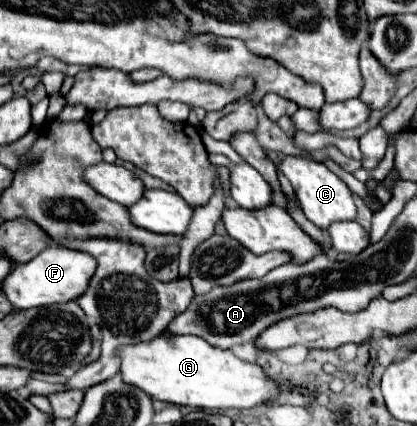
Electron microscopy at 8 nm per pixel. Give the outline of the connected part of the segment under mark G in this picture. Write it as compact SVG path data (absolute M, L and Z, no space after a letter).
M163 332L149 342L125 344L117 350L121 358L121 380L137 386L153 400L191 408L253 408L279 396L279 388L267 374L251 362L237 358L231 350L221 350L197 336L177 336Z

